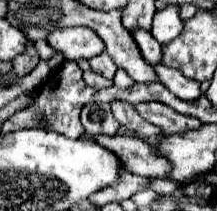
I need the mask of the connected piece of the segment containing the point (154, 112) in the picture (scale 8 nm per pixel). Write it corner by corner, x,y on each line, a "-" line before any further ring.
137,103
135,109
139,111
139,115
143,119
147,119
149,123
161,127
163,135
173,135
179,131
191,131
191,129
199,129
201,121
195,117
183,117
183,115
175,115
175,111
171,111
171,107
163,107
163,103

